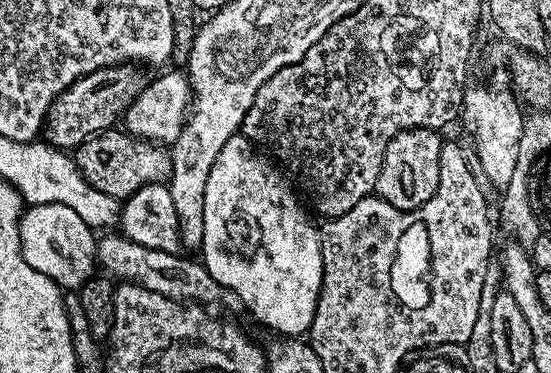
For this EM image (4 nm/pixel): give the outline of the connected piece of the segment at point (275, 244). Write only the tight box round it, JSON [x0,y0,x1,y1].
[202,135,324,338]

